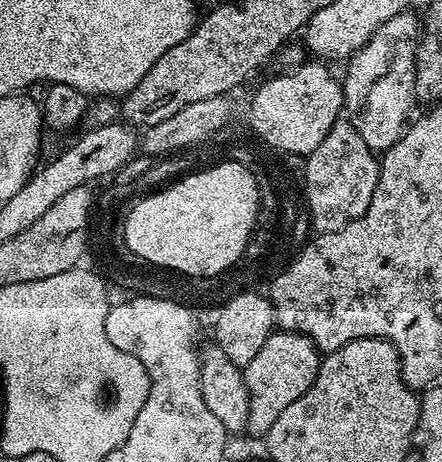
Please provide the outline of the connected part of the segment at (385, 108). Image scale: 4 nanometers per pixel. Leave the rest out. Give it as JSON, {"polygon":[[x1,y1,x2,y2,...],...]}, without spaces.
{"polygon":[[409,10,394,14,347,61,348,73,342,76,347,119,358,130,362,142,382,154,400,140,416,99,416,46,418,16]]}

